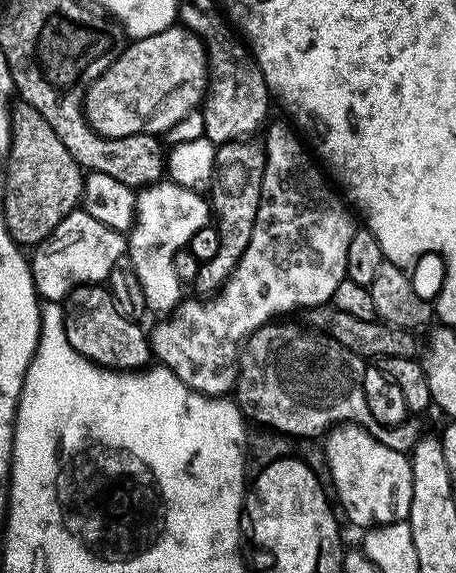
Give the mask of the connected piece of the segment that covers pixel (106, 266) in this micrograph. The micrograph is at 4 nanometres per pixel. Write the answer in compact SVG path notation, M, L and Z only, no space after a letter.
M76 208L68 216L64 216L60 224L56 224L53 232L39 246L33 247L29 263L30 275L34 277L34 289L45 301L61 303L66 295L78 286L105 283L114 265L123 261L127 250L127 239L119 231L100 224L100 220L96 220L96 216L88 216L86 210Z

